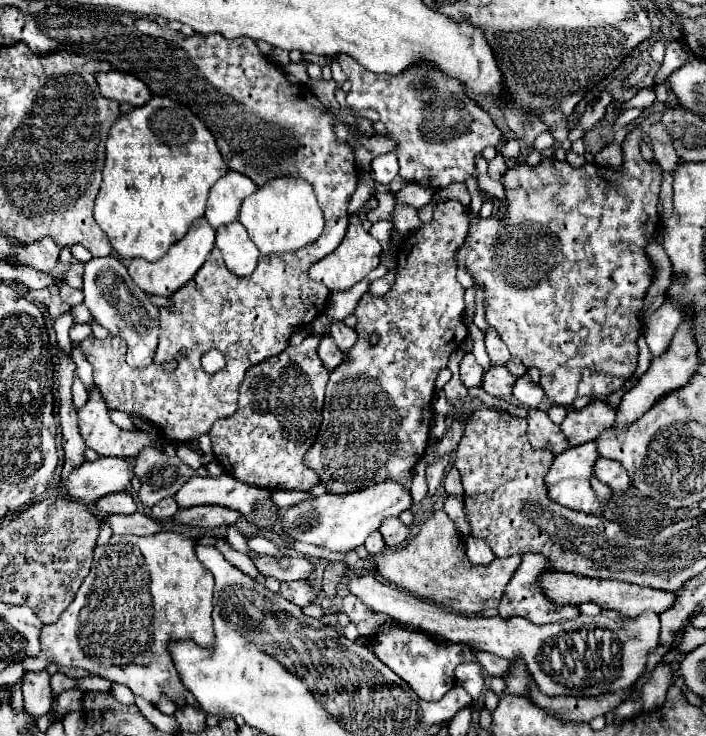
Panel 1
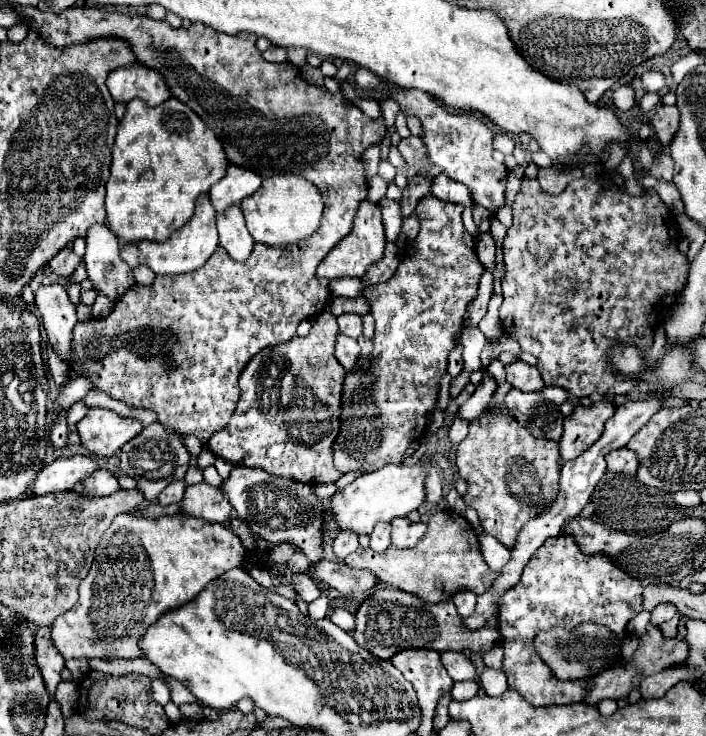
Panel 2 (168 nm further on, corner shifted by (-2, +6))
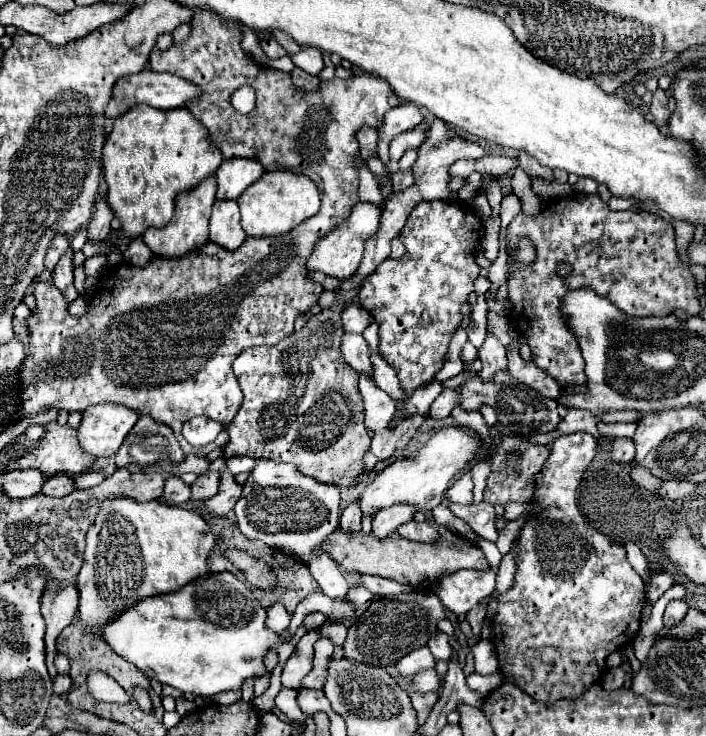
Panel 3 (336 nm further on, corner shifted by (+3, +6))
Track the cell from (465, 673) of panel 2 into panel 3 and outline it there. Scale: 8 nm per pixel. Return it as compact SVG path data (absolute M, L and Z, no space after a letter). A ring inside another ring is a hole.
M444 632L436 634L434 638L430 638L428 648L430 648L430 652L434 654L434 658L436 658L436 660L448 660L448 658L450 658L450 654L452 654L450 644L448 644L448 636L446 636Z

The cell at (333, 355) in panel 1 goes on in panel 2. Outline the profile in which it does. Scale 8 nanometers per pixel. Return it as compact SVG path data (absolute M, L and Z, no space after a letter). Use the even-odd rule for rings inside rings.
M339 334L337 336L337 344L335 344L335 358L347 370L353 370L355 364L357 364L357 358L359 358L359 344L357 344L357 340Z

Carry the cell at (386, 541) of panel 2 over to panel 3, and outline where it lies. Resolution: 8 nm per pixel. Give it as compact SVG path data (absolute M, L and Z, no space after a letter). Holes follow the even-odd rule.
M390 506L390 510L380 510L372 520L372 532L378 540L386 540L400 524L410 522L414 516L412 506Z

